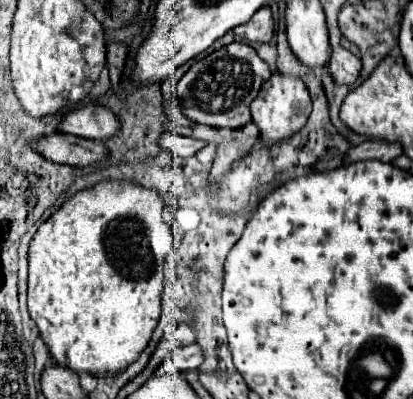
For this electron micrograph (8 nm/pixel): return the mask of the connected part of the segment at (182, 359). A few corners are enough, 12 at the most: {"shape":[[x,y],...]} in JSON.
{"shape":[[196,343],[170,353],[176,369],[200,367],[202,351]]}

